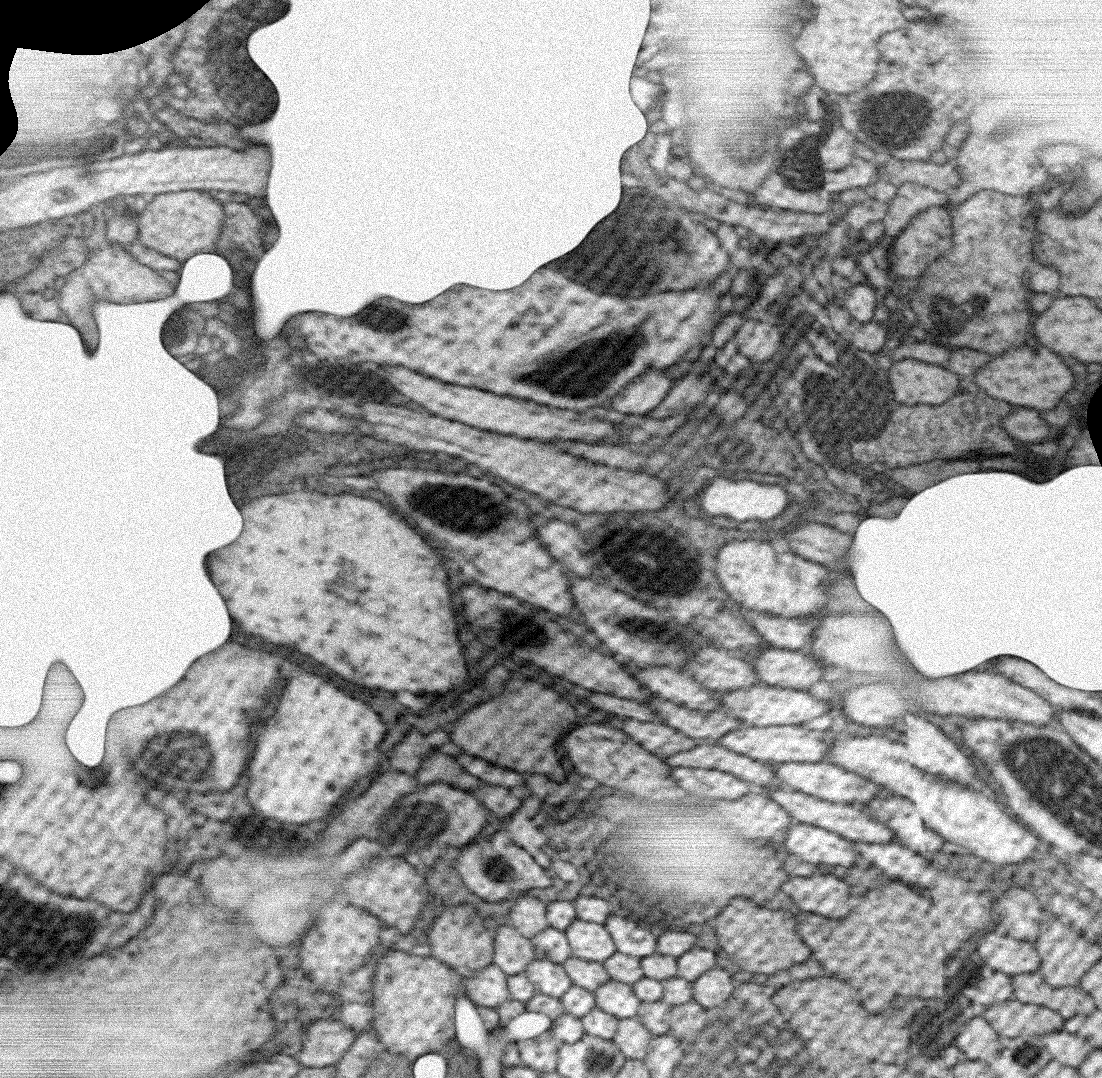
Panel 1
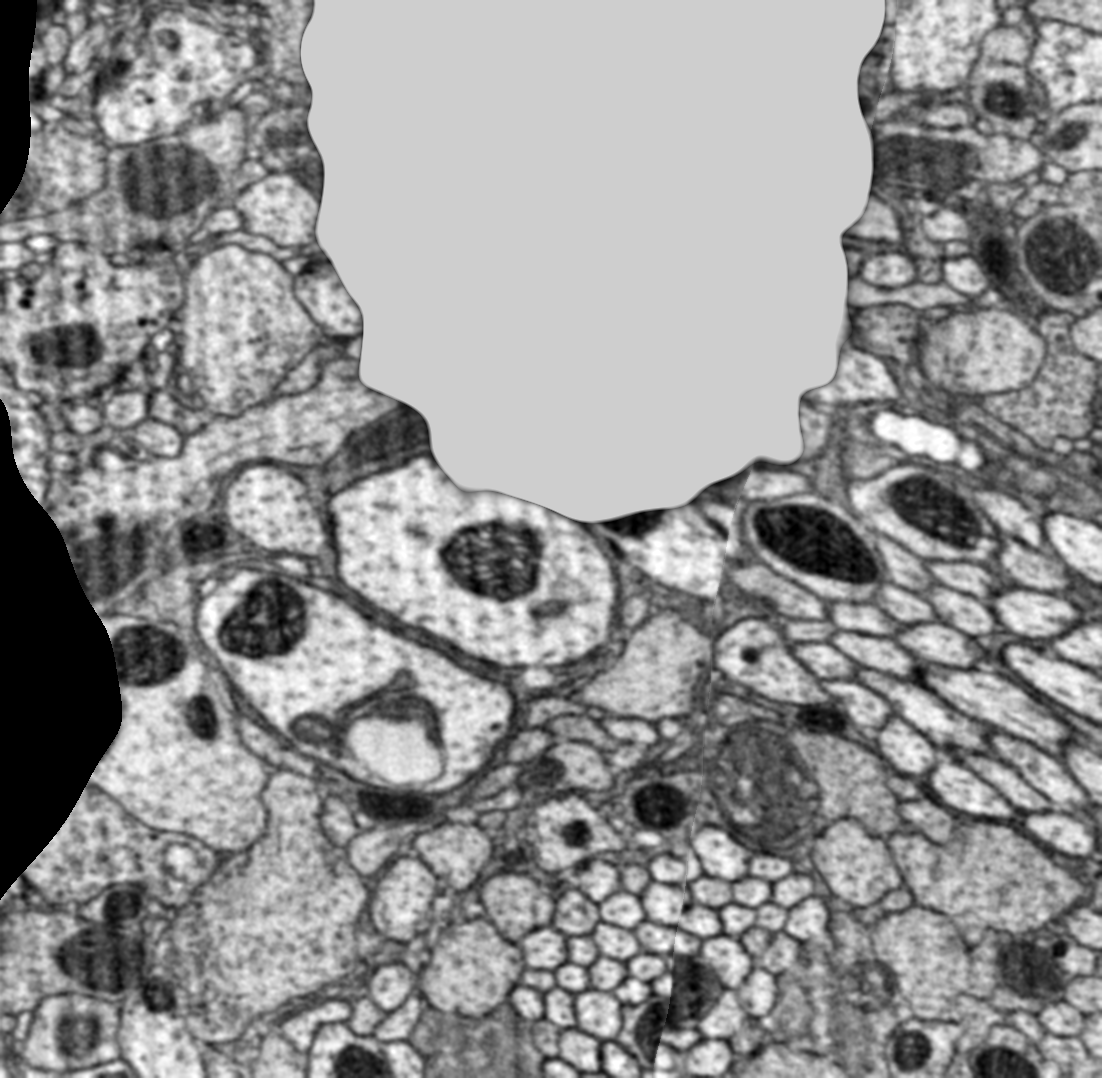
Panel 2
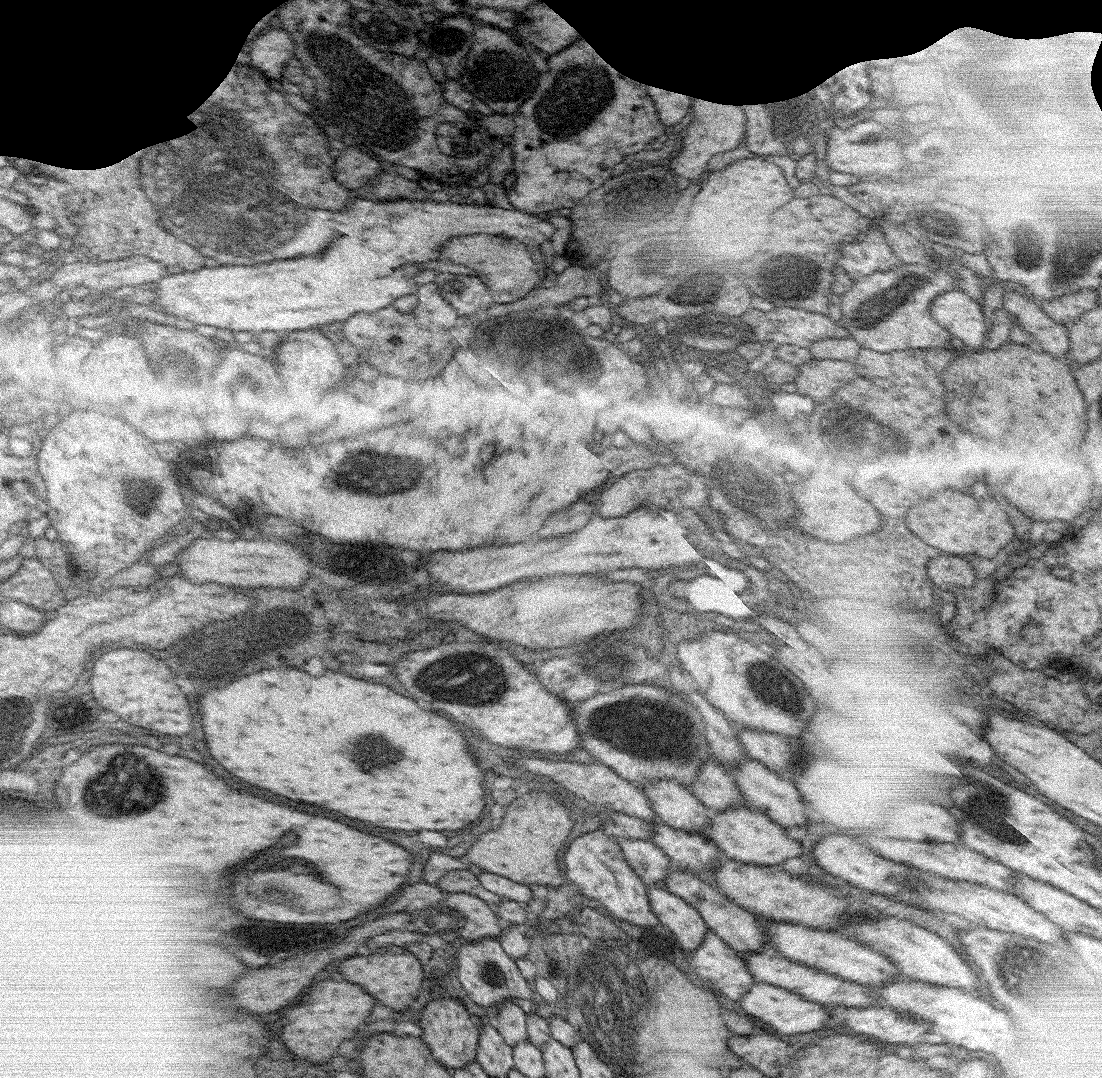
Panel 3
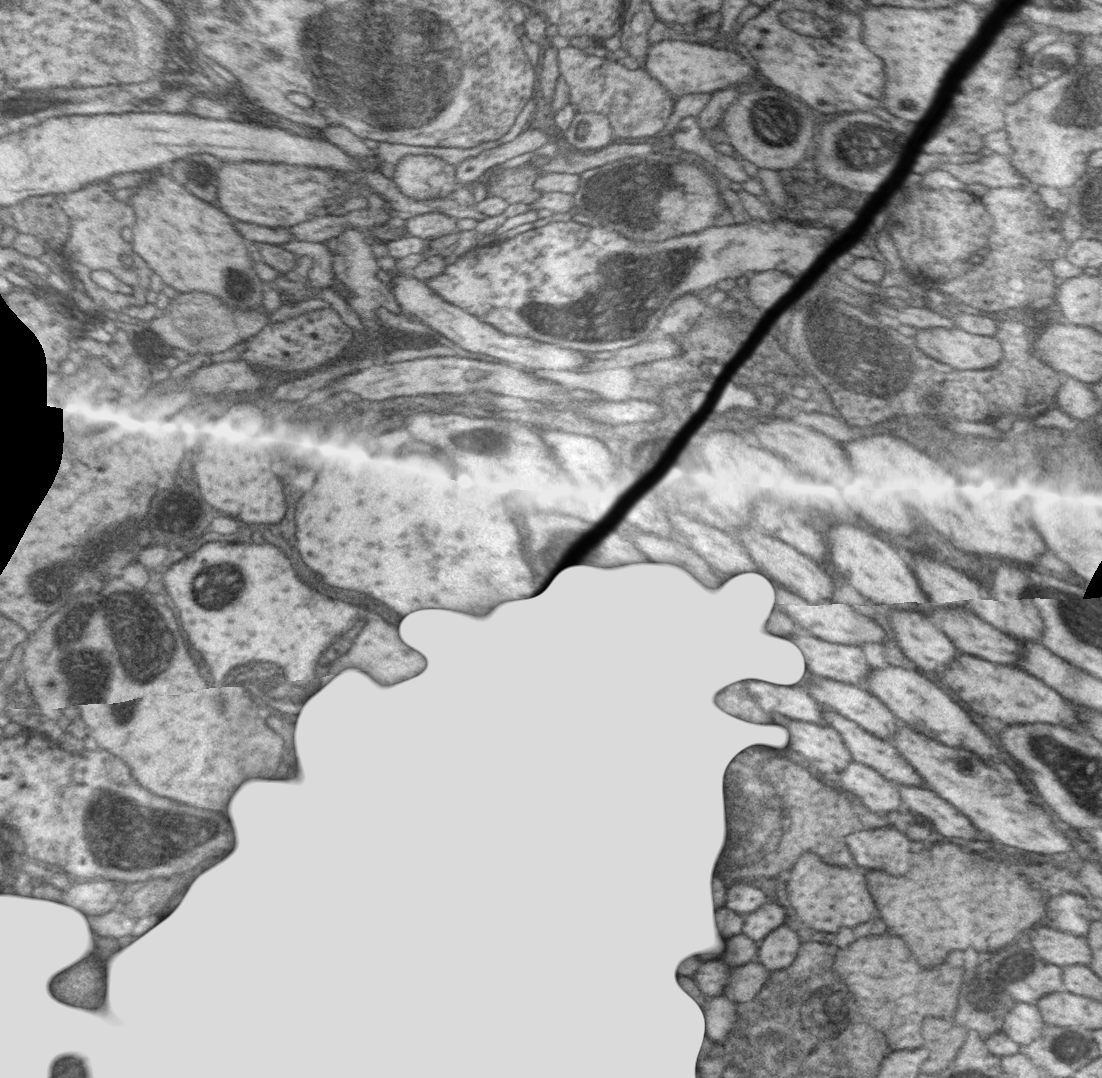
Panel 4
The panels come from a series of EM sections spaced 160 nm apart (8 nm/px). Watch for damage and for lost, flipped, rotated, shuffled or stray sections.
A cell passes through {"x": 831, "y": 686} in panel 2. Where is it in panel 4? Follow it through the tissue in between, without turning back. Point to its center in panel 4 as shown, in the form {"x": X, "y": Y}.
{"x": 773, "y": 698}

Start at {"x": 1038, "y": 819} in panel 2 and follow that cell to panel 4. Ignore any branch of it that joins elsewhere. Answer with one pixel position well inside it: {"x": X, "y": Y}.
{"x": 942, "y": 815}

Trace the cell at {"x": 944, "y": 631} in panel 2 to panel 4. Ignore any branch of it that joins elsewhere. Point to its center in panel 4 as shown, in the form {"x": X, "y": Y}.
{"x": 828, "y": 617}

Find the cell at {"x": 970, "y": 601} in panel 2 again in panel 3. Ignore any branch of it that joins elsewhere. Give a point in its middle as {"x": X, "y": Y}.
{"x": 758, "y": 785}

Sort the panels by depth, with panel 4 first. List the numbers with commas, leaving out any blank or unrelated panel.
4, 1, 3, 2

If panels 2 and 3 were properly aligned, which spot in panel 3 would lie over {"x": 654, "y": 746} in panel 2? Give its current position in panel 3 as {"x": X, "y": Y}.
{"x": 542, "y": 900}

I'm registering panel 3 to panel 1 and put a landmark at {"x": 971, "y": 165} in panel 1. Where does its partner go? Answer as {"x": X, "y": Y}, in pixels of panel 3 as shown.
{"x": 879, "y": 322}

